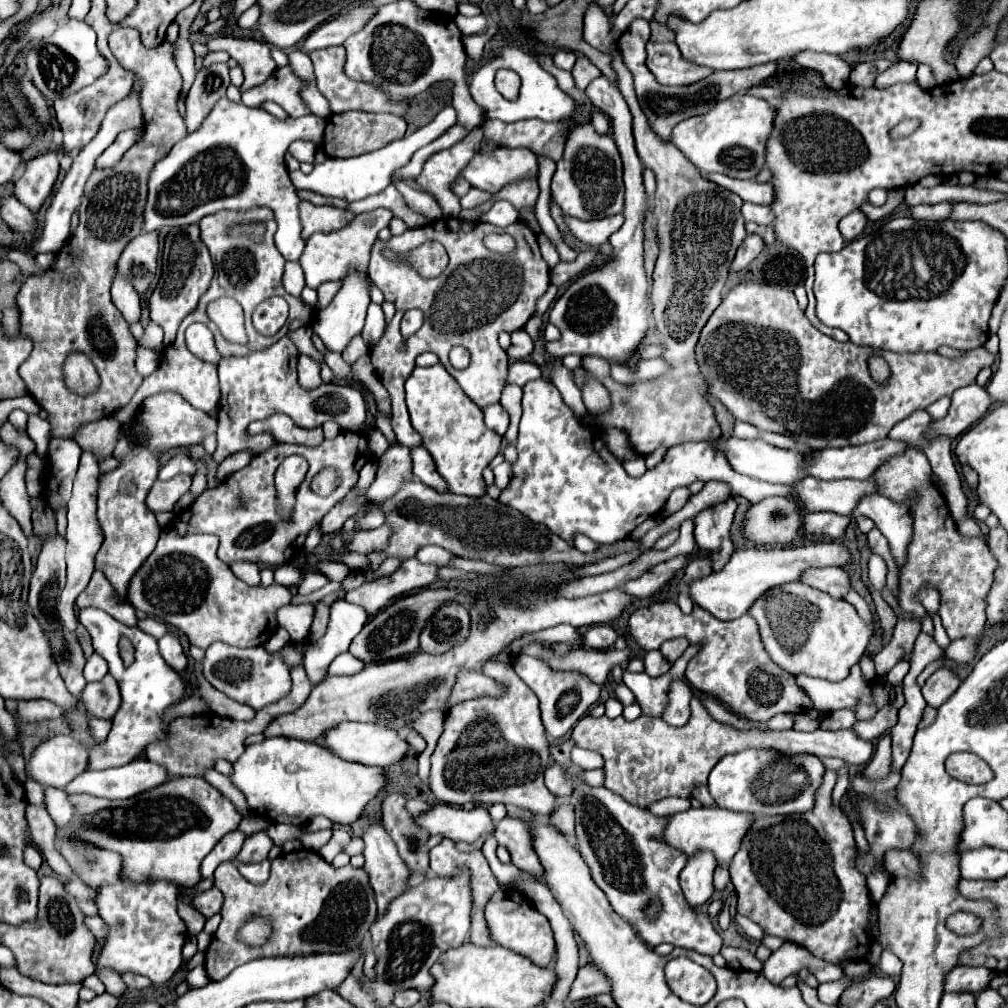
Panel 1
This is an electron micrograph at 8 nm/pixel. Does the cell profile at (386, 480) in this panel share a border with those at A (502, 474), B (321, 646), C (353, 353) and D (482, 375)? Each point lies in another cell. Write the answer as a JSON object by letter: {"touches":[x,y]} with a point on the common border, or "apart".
{"A":"apart","B":"apart","C":"apart","D":{"touches":[403,445]}}

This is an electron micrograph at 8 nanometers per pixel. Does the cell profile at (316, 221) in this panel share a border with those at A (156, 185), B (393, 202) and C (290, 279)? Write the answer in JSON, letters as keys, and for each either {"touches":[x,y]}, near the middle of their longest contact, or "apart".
{"A":{"touches":[300,222]},"B":{"touches":[350,212]},"C":"apart"}

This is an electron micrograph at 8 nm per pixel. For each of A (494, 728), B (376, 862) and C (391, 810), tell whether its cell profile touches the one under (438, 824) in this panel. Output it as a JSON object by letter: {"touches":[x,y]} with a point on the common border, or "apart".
{"A":{"touches":[450,804]},"B":"apart","C":{"touches":[420,827]}}

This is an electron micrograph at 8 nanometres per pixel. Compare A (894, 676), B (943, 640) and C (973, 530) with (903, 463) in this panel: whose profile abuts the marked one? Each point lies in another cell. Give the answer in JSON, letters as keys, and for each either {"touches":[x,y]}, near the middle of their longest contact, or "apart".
{"A":{"touches":[892,666]},"B":{"touches":[944,627]},"C":{"touches":[966,535]}}

